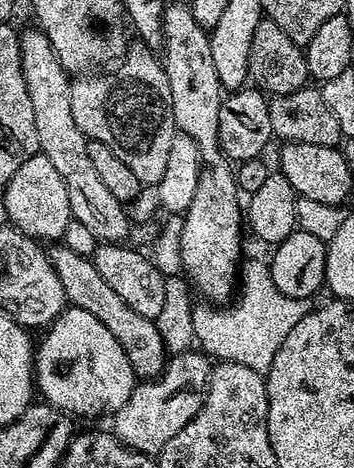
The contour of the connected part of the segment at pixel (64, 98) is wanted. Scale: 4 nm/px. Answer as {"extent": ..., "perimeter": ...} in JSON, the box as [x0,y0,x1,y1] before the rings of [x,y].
{"extent":[19,28,132,242],"perimeter":[[[24,28],[20,32],[19,42],[25,87],[33,103],[33,124],[37,127],[39,152],[45,155],[45,159],[51,160],[53,167],[61,174],[61,179],[65,179],[72,218],[85,223],[85,227],[93,231],[96,242],[126,242],[132,222],[123,210],[126,209],[124,202],[119,201],[117,195],[109,191],[109,187],[105,187],[105,179],[97,175],[97,167],[93,167],[93,159],[89,159],[89,139],[73,119],[72,78],[67,69],[61,67],[61,59],[57,59],[57,51],[53,51],[53,43],[49,43],[42,29]]]}

